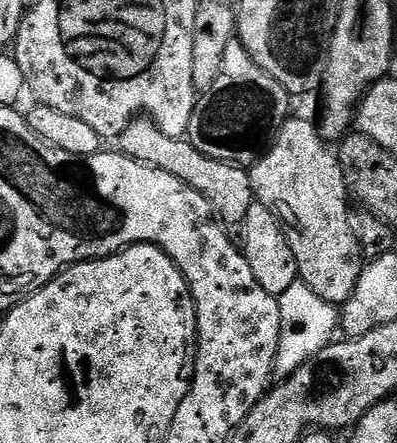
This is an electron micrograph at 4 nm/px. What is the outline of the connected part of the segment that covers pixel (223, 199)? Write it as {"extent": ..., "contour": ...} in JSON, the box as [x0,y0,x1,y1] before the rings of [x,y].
{"extent":[117,115,256,226],"contour":[[[140,115],[126,122],[117,138],[117,144],[126,157],[143,161],[161,171],[169,171],[169,175],[177,175],[181,183],[189,183],[193,191],[205,195],[218,220],[228,226],[242,226],[245,215],[249,215],[249,207],[256,204],[251,174],[244,166],[221,163],[221,159],[209,159],[209,155],[201,155],[201,151],[197,151],[197,147],[193,147],[193,143],[186,137],[165,135],[165,131],[161,131],[161,127],[157,127],[146,116]]]}

